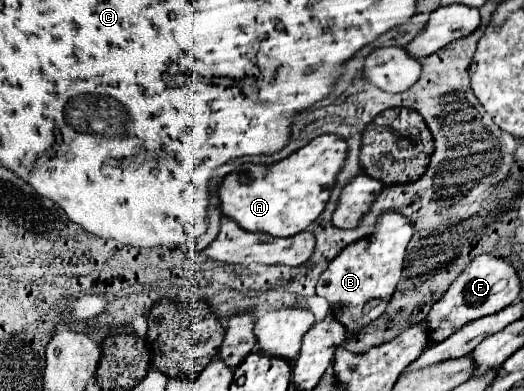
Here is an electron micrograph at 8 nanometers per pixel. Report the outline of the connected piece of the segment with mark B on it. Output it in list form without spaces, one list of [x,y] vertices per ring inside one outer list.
[[[386,211],[378,215],[376,231],[364,239],[358,239],[346,245],[320,275],[316,285],[316,295],[322,295],[330,301],[330,307],[336,309],[336,317],[340,323],[348,327],[348,337],[354,337],[368,323],[378,319],[388,299],[392,297],[396,283],[402,275],[406,245],[414,233],[414,227],[408,217],[400,211]]]

